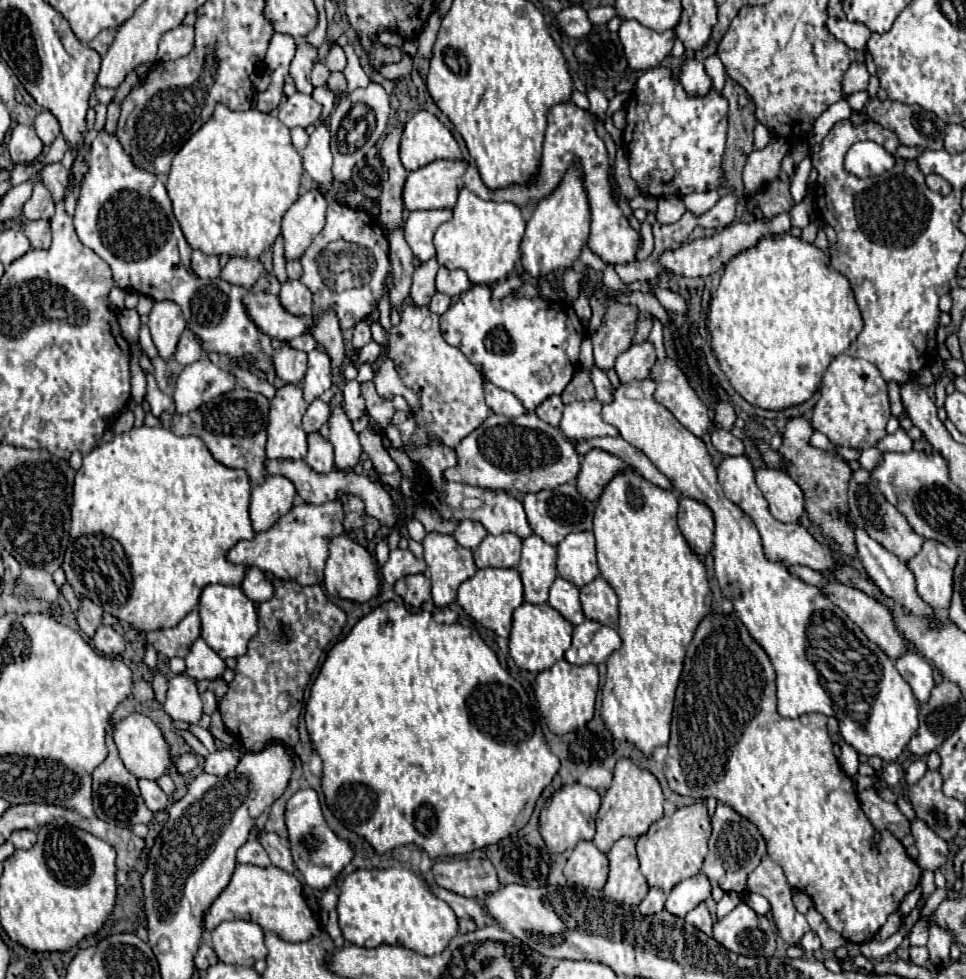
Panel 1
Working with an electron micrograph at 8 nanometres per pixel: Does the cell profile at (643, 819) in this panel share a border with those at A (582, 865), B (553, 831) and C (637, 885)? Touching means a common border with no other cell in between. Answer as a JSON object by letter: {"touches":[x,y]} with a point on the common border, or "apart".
{"A":{"touches":[598,848]},"B":{"touches":[595,818]},"C":{"touches":[620,838]}}

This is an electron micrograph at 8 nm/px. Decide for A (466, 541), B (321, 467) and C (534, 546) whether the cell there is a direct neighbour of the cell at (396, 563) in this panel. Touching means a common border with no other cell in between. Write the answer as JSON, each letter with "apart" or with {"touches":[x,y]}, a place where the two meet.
{"A":"apart","B":"apart","C":"apart"}

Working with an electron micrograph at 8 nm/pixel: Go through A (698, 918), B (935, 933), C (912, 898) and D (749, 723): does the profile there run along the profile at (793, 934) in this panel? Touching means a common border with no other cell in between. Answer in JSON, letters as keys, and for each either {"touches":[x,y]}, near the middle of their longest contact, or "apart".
{"A":"apart","B":"apart","C":"apart","D":{"touches":[782,870]}}

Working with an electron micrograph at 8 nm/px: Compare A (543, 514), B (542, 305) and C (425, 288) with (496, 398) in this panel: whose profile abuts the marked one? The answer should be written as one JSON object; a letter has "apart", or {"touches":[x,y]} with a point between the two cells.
{"A":"apart","B":{"touches":[509,392]},"C":"apart"}

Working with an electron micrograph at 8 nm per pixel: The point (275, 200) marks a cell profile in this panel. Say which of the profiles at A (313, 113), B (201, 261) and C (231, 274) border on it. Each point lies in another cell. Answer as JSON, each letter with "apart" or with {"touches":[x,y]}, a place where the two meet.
{"A":{"touches":[281,121]},"B":{"touches":[205,253]},"C":{"touches":[245,256]}}

